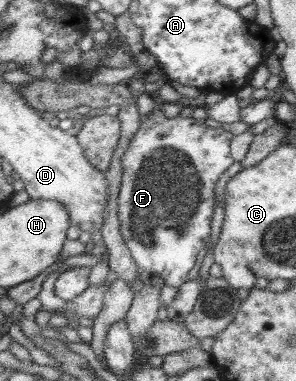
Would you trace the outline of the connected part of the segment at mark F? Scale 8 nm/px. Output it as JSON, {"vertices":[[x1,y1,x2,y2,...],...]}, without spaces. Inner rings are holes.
{"vertices":[[156,106,130,140,130,148,124,153,121,163,124,177,118,206,120,235,137,267,152,272,156,279,160,278,161,285,180,288,187,282,198,252,210,241,216,184,220,175,235,162,230,151,232,138,232,132,222,127,211,128,197,123,192,117,166,117,161,107]]}

